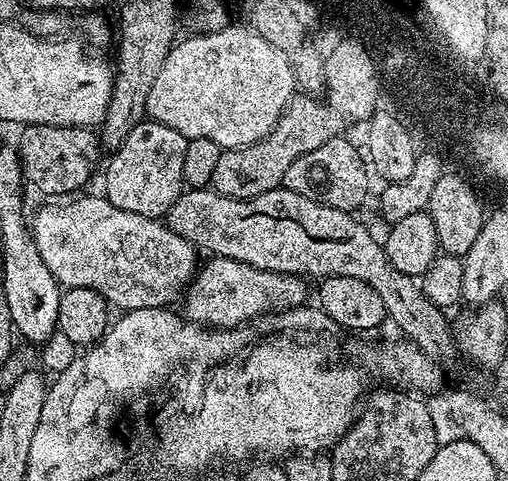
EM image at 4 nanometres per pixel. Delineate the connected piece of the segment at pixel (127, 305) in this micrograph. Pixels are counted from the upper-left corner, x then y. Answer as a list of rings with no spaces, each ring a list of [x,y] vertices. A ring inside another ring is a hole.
[[[81,194],[64,202],[45,202],[38,210],[37,217],[34,220],[32,217],[31,220],[33,241],[39,250],[39,258],[47,262],[47,270],[55,274],[57,283],[65,290],[95,290],[95,294],[102,296],[110,306],[121,312],[172,305],[172,300],[184,293],[197,274],[198,249],[187,242],[187,238],[179,238],[179,234],[171,231],[160,219],[131,214],[131,210],[119,210],[119,206],[111,206],[111,202],[101,194],[85,195]]]

